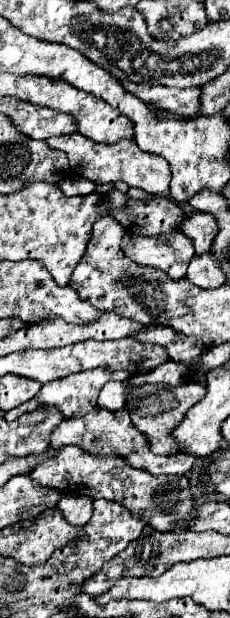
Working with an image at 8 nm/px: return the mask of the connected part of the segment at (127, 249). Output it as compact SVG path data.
M180 230L178 234L162 234L162 238L146 238L142 234L126 232L122 238L122 250L134 262L164 270L174 280L186 276L188 262L196 254L190 238Z

